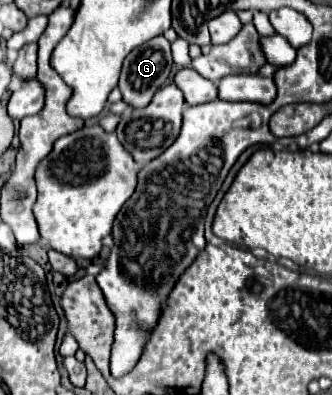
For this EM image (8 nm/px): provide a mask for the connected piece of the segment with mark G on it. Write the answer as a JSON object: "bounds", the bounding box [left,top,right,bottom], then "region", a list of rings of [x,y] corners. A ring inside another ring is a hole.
{"bounds":[118,35,172,107],"region":[[[158,35],[150,41],[146,41],[144,45],[132,49],[126,55],[122,73],[120,73],[118,87],[122,91],[122,99],[132,107],[146,107],[150,103],[150,99],[154,97],[154,93],[168,81],[170,69],[172,69],[172,51],[170,51],[170,43],[164,35]]]}

